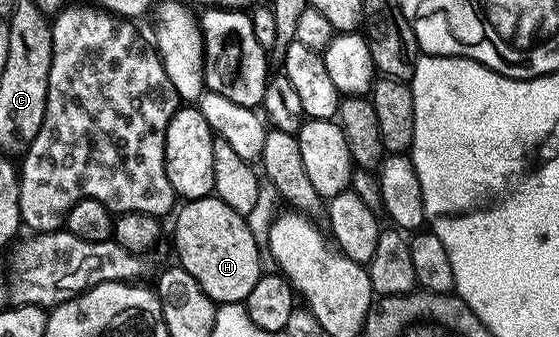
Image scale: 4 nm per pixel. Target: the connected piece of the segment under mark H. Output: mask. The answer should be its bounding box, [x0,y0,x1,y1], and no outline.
[173,194,264,305]

